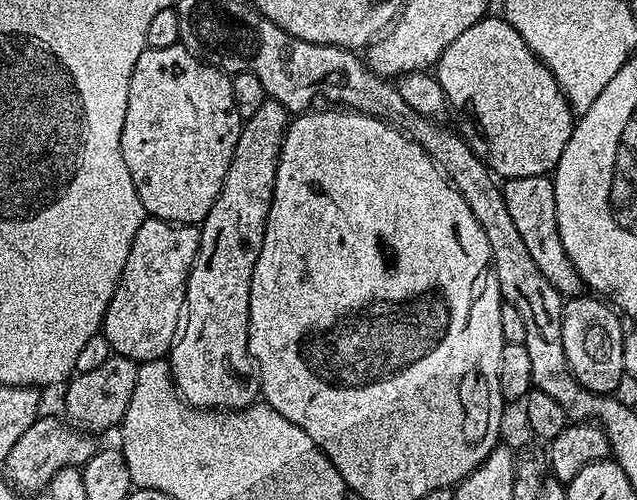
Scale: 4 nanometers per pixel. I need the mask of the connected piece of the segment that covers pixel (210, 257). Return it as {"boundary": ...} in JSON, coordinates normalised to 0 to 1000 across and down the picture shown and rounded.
{"boundary":[[[424,196],[410,212],[410,220],[403,220],[403,228],[397,228],[397,236],[381,240],[381,258],[372,276],[369,314],[366,324],[359,324],[359,340],[353,348],[347,388],[341,388],[341,404],[334,404],[334,420],[328,420],[328,428],[319,438],[312,456],[309,516],[303,524],[294,558],[290,638],[265,706],[268,758],[275,762],[275,778],[294,806],[306,816],[374,820],[388,814],[397,800],[392,772],[381,762],[380,748],[369,738],[369,728],[363,722],[363,704],[381,708],[388,700],[391,588],[397,532],[403,532],[403,516],[410,508],[419,430],[425,418],[425,398],[432,378],[438,310],[444,298],[444,270],[451,264],[452,246],[451,216]]]}

